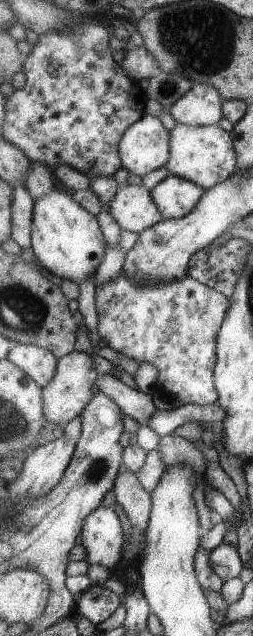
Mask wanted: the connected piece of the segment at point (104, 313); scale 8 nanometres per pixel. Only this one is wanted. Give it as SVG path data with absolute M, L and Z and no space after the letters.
M122 269L119 275L111 281L107 281L105 285L97 285L97 308L100 316L99 321L99 337L106 341L106 346L113 348L115 351L134 359L138 363L153 363L159 369L158 392L164 392L171 396L178 396L183 403L186 404L213 404L219 401L219 389L215 382L215 369L219 355L217 352L218 334L223 326L224 320L227 318L228 310L231 306L231 298L227 298L214 288L208 287L199 281L196 281L192 276L188 275L184 279L179 279L174 282L152 283L136 282Z

